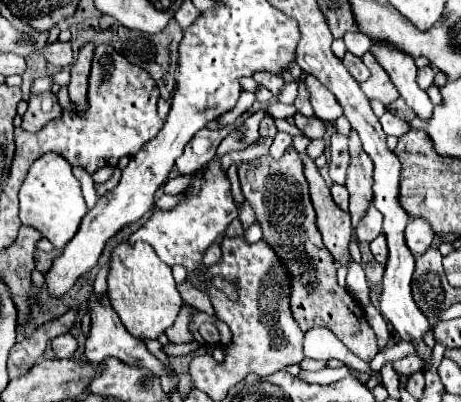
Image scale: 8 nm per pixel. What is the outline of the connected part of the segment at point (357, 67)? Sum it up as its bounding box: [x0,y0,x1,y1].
[343,52,369,82]

